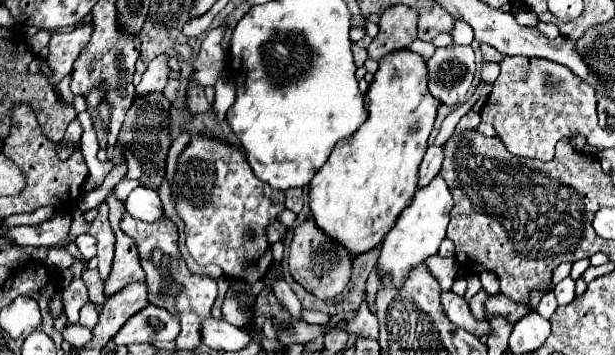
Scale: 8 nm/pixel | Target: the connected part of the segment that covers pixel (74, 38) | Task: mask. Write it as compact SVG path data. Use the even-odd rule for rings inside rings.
M91 25L77 27L71 33L57 33L49 41L49 55L47 55L47 67L51 69L51 75L47 77L49 85L57 89L59 81L73 71L73 63L79 57L79 51L89 43L91 39Z

